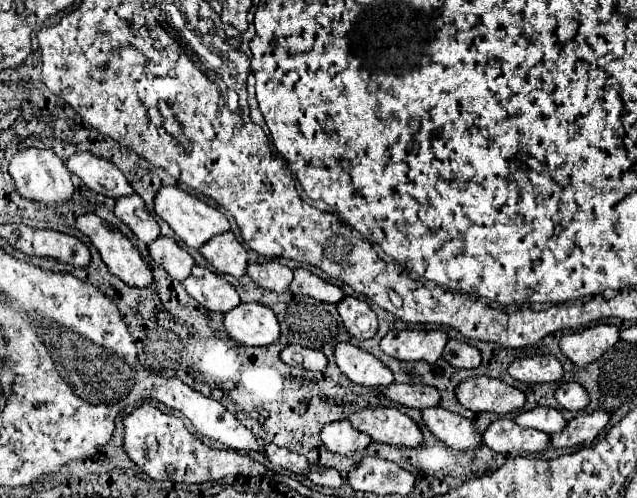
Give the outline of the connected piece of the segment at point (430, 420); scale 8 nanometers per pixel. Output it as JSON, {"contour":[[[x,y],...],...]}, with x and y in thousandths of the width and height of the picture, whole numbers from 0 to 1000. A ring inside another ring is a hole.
{"contour":[[[670,817],[661,825],[670,861],[699,894],[711,902],[739,902],[755,890],[755,873],[743,849],[695,817]]]}

